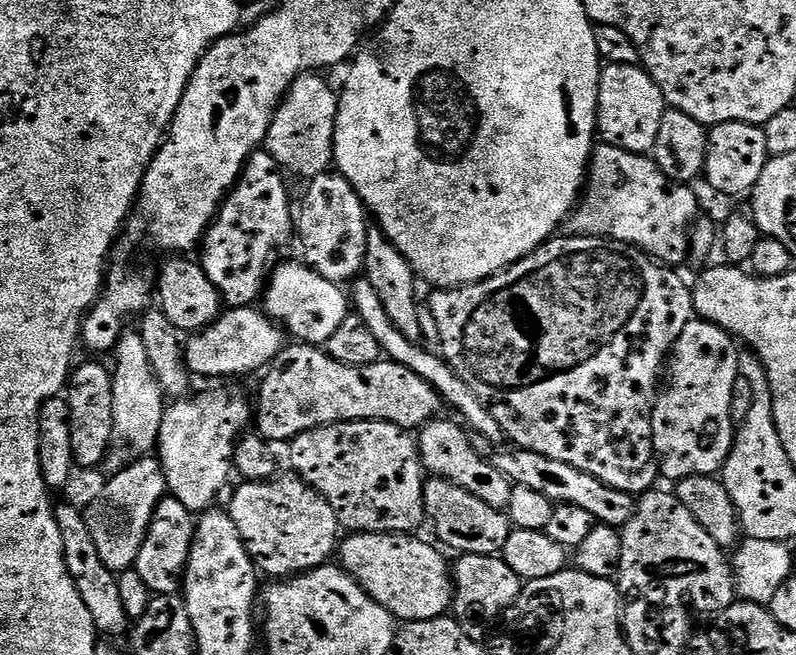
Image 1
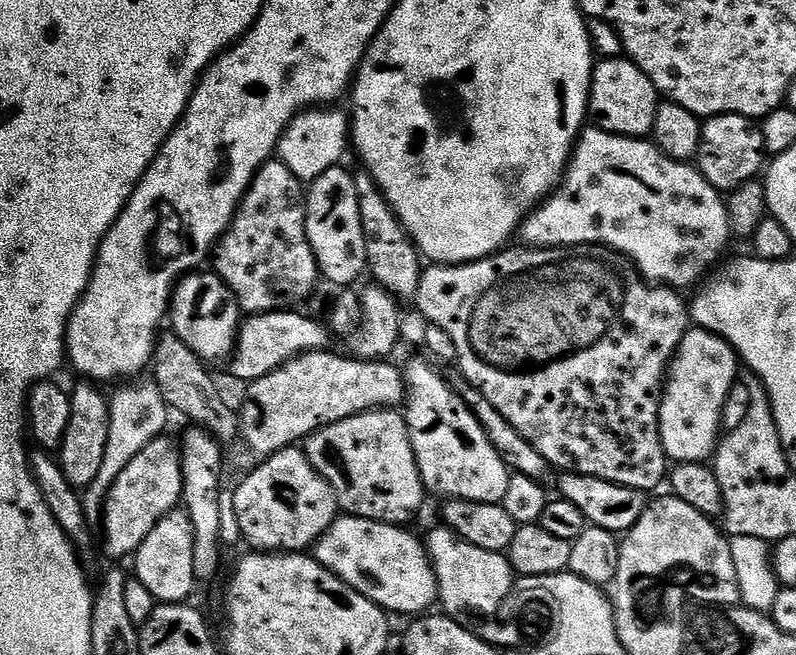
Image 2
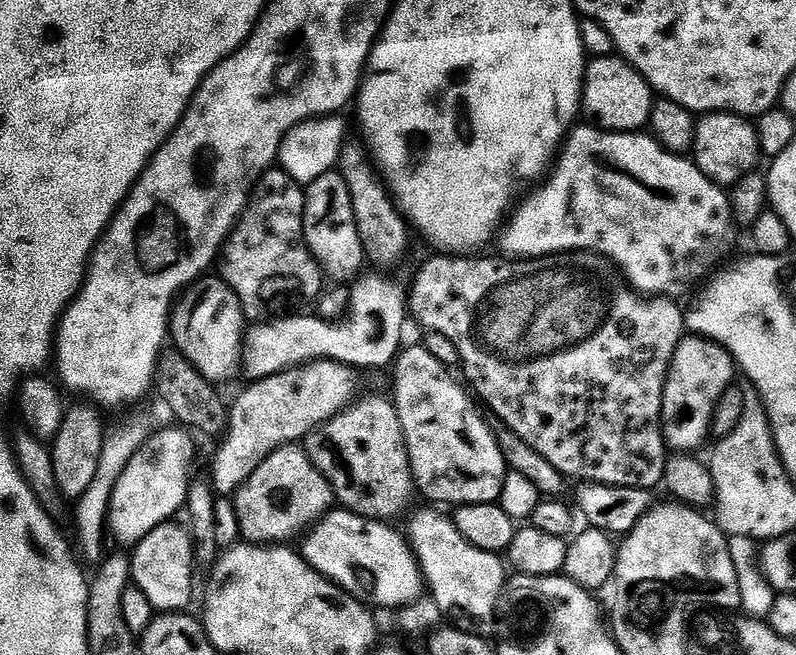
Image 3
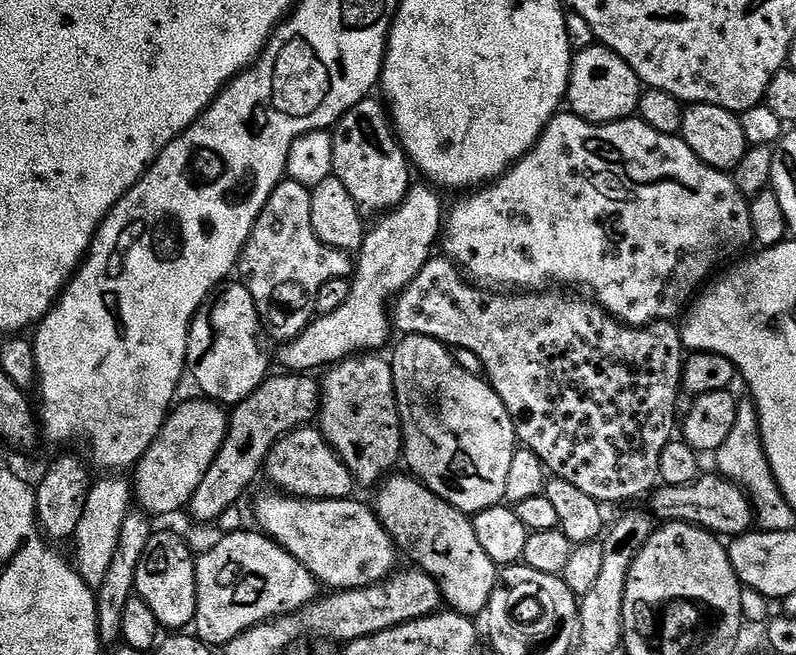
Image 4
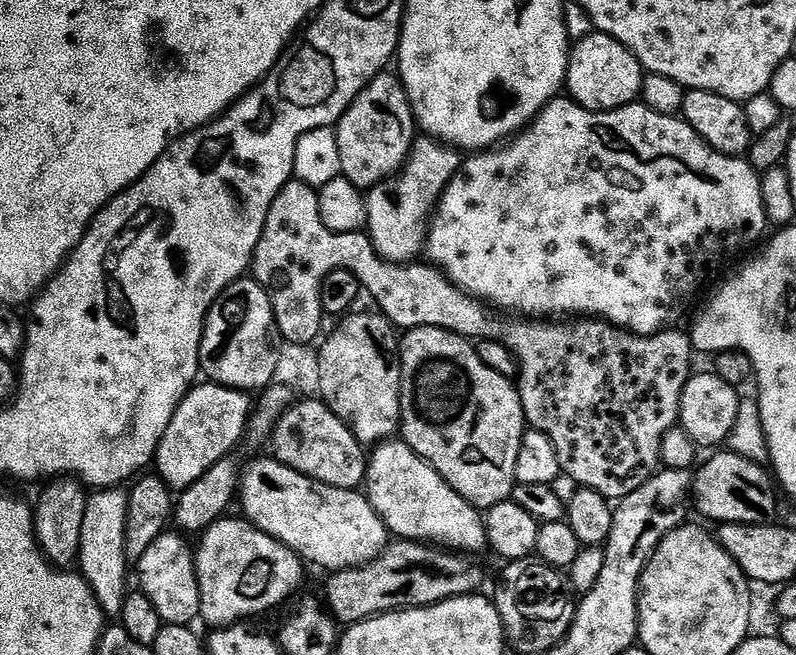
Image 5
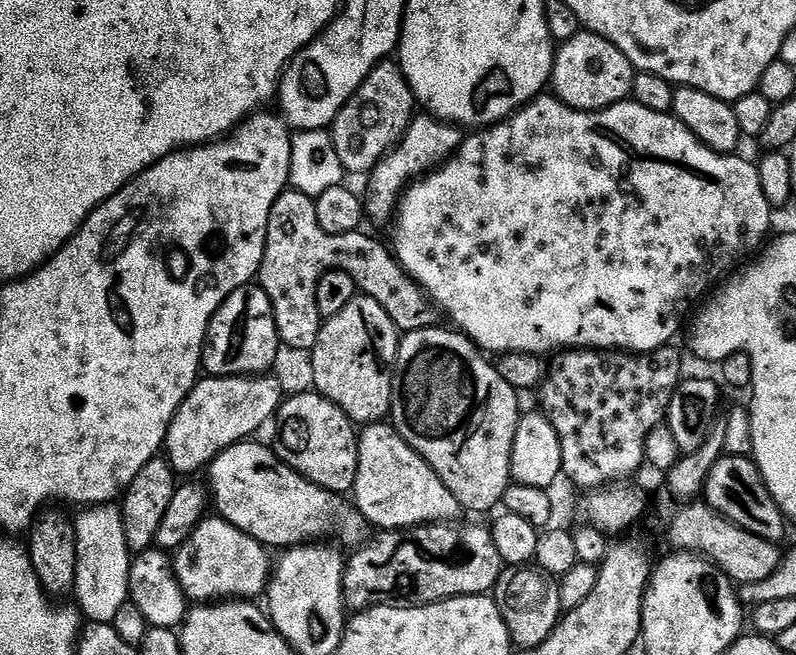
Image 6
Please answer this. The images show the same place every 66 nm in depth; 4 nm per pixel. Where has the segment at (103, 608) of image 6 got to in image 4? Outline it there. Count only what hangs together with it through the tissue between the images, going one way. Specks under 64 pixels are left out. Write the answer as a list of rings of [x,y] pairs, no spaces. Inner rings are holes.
[[[97,479],[86,498],[86,506],[82,510],[82,522],[78,522],[78,530],[74,537],[74,545],[76,544],[74,567],[93,590],[98,590],[102,586],[106,570],[110,570],[110,562],[114,562],[122,522],[130,511],[128,500],[130,504],[130,486],[122,480]]]

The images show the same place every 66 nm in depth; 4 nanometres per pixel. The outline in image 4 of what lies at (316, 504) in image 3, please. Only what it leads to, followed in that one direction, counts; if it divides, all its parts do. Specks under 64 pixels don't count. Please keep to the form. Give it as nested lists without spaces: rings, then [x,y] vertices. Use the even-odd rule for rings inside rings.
[[[305,426],[295,429],[287,434],[286,438],[281,439],[271,450],[268,458],[265,462],[264,467],[265,473],[269,474],[271,480],[275,483],[273,484],[277,489],[283,491],[285,495],[290,495],[296,497],[296,499],[311,499],[311,500],[331,500],[331,499],[345,499],[351,492],[352,488],[355,489],[355,477],[352,472],[343,462],[341,462],[340,457],[336,455],[331,447],[329,447],[327,440],[325,440],[323,432],[314,426]]]

